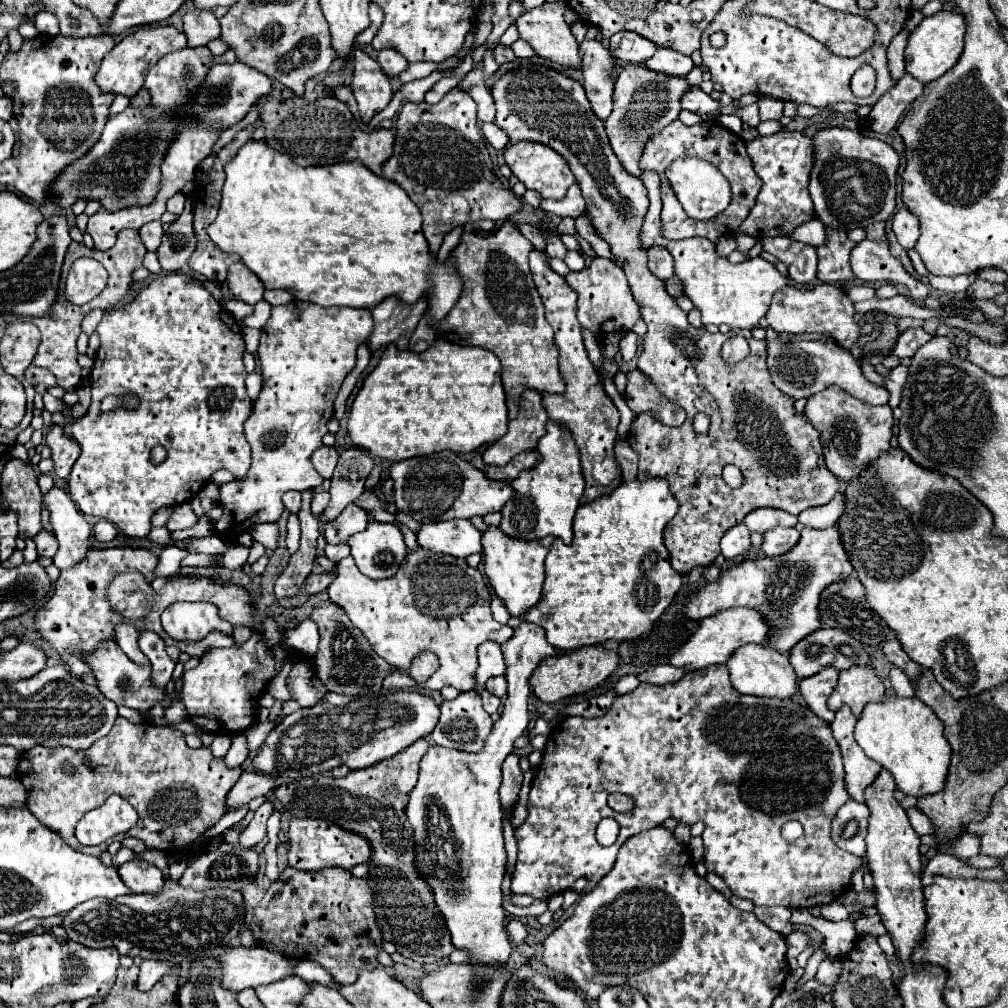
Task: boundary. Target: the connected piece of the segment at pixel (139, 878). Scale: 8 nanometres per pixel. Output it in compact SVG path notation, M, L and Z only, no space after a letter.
M137 856L119 866L119 876L133 894L161 892L165 882L163 872L155 864L149 864Z

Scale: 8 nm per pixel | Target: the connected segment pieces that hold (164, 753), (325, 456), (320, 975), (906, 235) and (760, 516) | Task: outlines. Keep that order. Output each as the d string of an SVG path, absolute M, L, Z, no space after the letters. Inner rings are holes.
M119 716L113 730L85 752L33 746L29 752L21 754L17 778L21 778L29 792L31 814L41 824L53 828L75 850L101 856L109 842L85 848L75 838L75 826L83 814L99 808L111 794L123 796L137 810L139 820L129 830L129 836L143 840L147 848L183 852L189 848L177 846L197 846L203 852L211 842L211 838L205 838L205 832L225 814L225 796L239 780L241 772L241 766L227 768L223 758L213 758L211 750L205 746L197 750L189 748L179 730L131 724ZM85 758L97 768L89 770L83 764ZM63 764L71 764L73 770L65 772Z
M322 445L321 448L317 448L317 450L313 452L311 462L313 462L315 470L317 470L324 479L329 480L333 475L338 458L339 454L335 447Z
M301 960L293 966L293 974L299 976L301 980L305 982L321 982L321 984L327 984L327 986L333 986L333 988L341 988L339 984L333 982L333 978L327 974L325 968L321 968L319 964L311 962L311 960Z
M901 208L891 220L891 230L895 232L899 244L905 250L911 250L919 238L919 220L907 208Z
M757 508L749 512L749 516L745 516L745 524L751 532L763 534L775 526L795 526L797 516L779 508Z

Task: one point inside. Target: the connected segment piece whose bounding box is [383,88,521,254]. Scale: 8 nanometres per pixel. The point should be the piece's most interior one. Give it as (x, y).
(440, 155)

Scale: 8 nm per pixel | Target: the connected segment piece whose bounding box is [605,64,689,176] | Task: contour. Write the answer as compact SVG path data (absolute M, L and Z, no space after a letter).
M625 64L613 86L613 112L605 122L607 136L611 140L611 148L633 176L641 176L639 158L645 142L653 132L659 132L663 126L677 120L681 112L681 96L687 92L689 84L683 78L663 76L659 72L649 72L639 64Z

